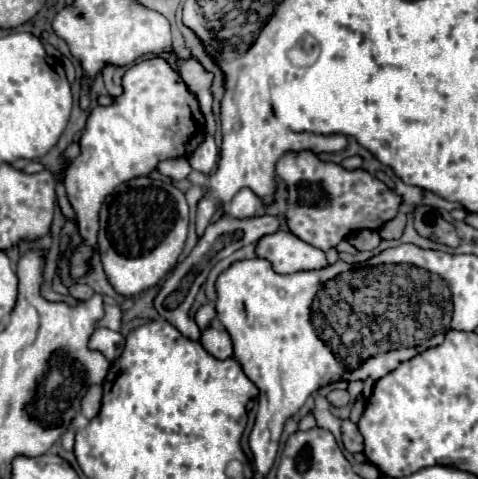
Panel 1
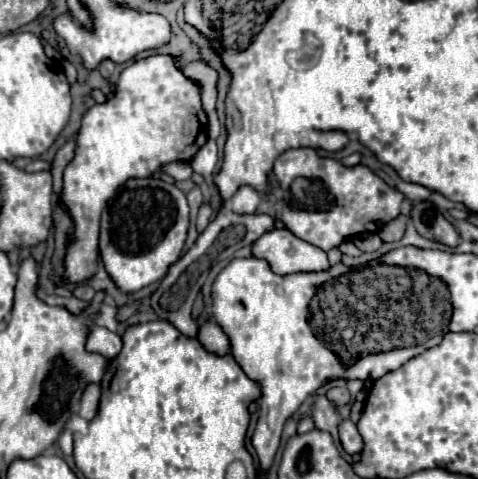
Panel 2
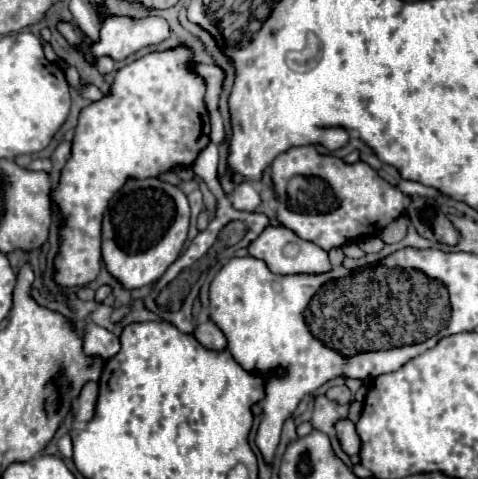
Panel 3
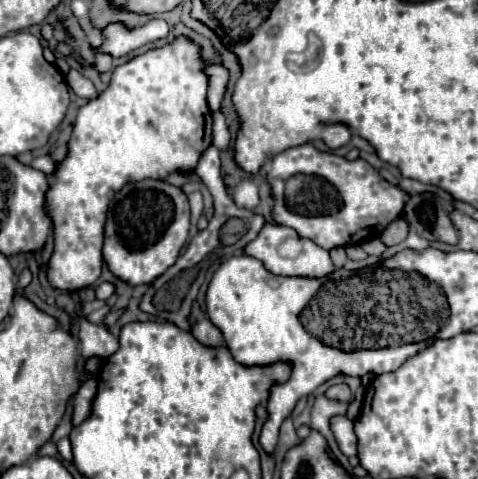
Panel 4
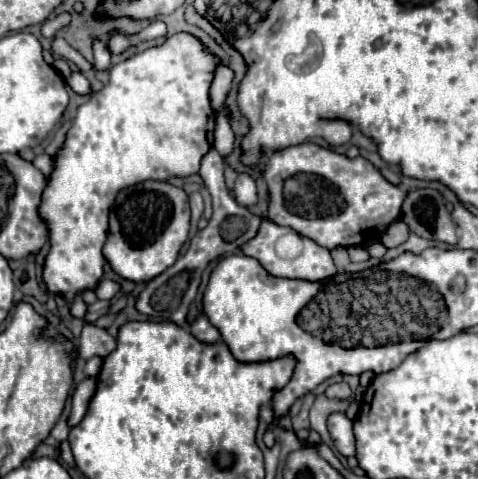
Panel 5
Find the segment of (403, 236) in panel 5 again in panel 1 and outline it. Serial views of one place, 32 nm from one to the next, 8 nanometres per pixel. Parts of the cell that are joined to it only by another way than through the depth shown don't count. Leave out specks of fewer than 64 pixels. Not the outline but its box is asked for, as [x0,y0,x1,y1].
[380,212,406,240]

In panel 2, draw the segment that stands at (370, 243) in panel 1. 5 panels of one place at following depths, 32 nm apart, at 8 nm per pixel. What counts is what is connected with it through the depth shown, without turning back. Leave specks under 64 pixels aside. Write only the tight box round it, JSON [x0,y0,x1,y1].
[352,234,382,252]

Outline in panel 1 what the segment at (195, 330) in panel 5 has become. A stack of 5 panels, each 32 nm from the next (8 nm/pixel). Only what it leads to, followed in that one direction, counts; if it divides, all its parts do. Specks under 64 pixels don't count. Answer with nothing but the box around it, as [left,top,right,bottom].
[200,326,232,358]

